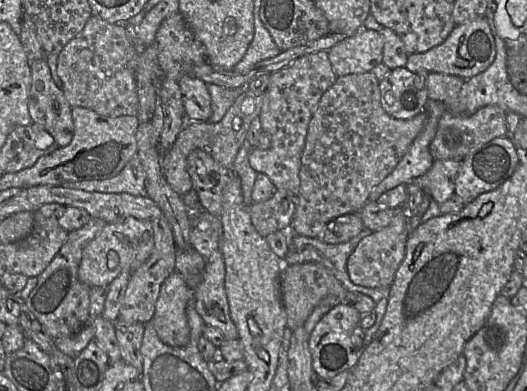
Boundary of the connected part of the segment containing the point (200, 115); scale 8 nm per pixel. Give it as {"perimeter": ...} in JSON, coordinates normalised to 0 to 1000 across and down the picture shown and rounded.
{"perimeter":[[[364,189],[338,205],[345,238],[355,312],[395,312],[402,292],[400,246],[393,215]]]}

